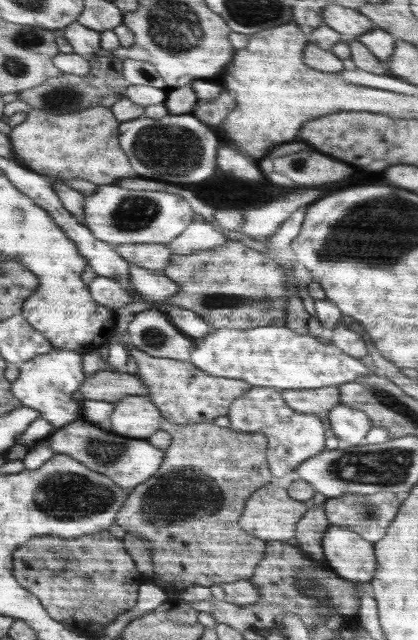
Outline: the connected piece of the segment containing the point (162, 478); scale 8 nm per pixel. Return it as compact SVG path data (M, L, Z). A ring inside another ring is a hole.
M163 418L159 426L172 438L171 444L164 449L162 464L151 479L133 488L115 519L116 525L120 525L128 535L148 540L154 566L154 573L148 580L166 592L175 586L182 591L190 586L249 579L265 556L265 542L240 529L238 521L250 496L272 483L266 461L266 437L261 433L238 433L206 421L178 425Z

